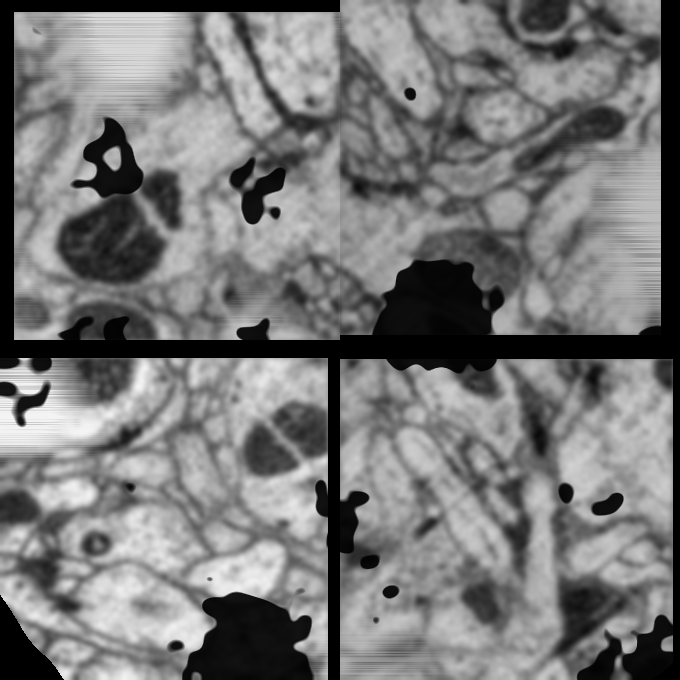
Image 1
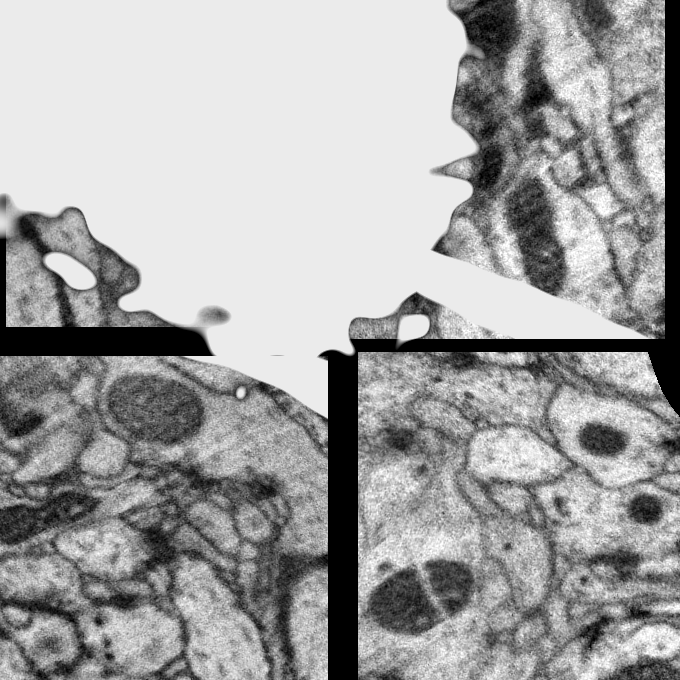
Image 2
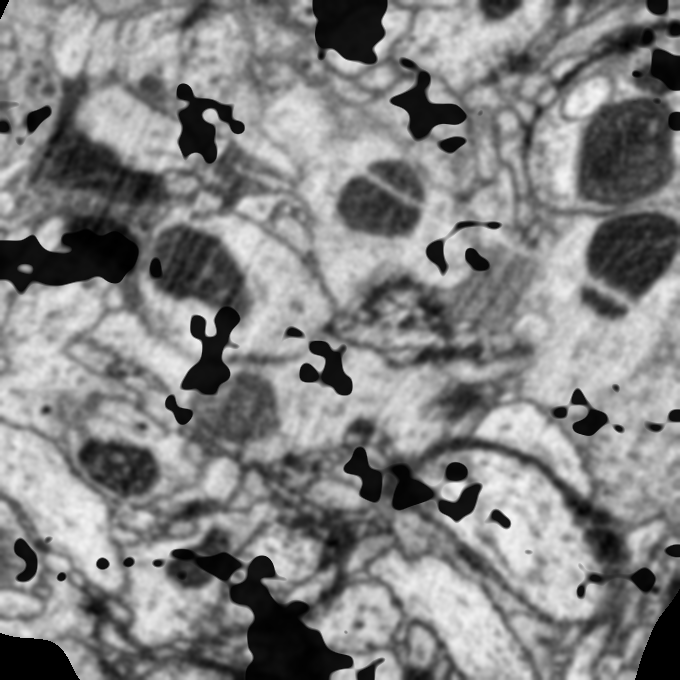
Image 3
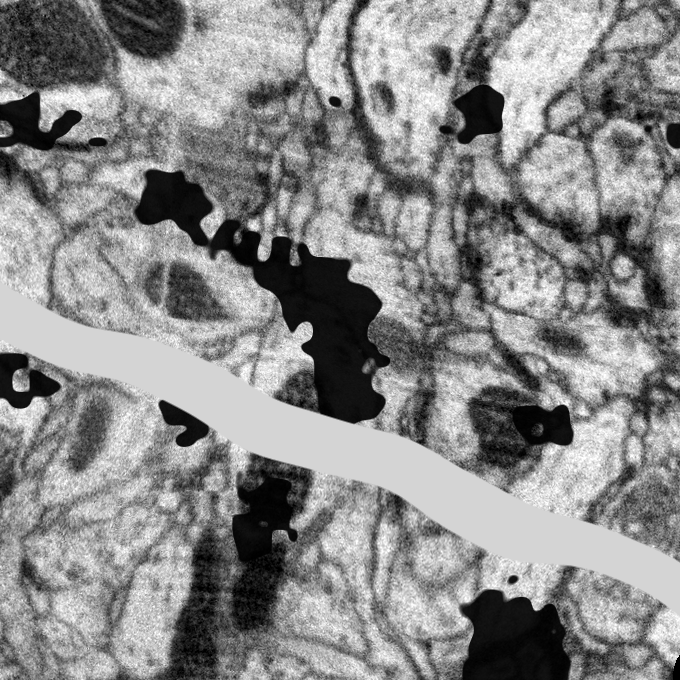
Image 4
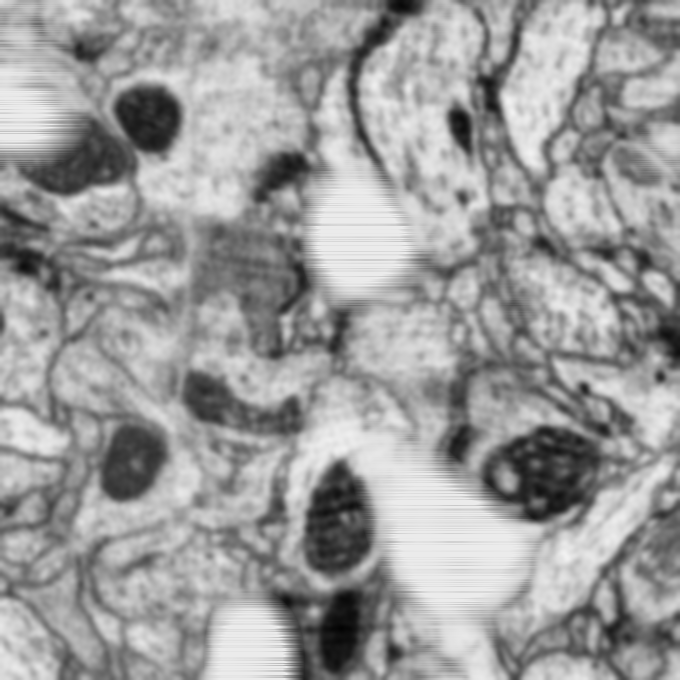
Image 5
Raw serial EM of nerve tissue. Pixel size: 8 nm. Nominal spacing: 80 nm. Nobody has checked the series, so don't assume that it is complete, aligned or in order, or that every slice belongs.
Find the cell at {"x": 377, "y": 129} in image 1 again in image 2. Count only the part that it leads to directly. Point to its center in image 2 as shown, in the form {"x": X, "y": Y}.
{"x": 215, "y": 524}

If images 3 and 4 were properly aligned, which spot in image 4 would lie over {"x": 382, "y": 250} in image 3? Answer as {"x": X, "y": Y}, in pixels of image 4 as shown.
{"x": 216, "y": 277}

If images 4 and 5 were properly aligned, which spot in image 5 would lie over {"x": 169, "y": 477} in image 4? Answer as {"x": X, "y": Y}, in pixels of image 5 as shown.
{"x": 225, "y": 524}

